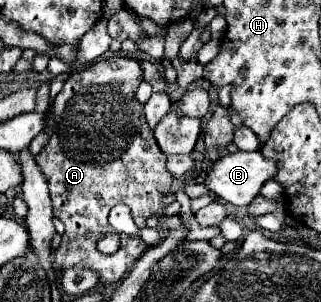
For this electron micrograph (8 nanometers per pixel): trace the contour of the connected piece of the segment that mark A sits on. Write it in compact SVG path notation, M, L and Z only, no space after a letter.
M118 55L70 73L50 105L54 117L50 139L34 157L48 181L54 217L66 227L60 247L54 251L54 263L60 271L70 265L88 267L98 273L102 285L120 283L148 249L138 235L120 233L120 249L116 253L104 255L98 251L98 239L114 233L108 223L110 209L126 203L132 209L134 223L146 227L150 217L160 215L168 207L164 197L174 183L166 169L166 155L160 151L148 123L144 127L144 111L134 97L140 81L140 63Z

